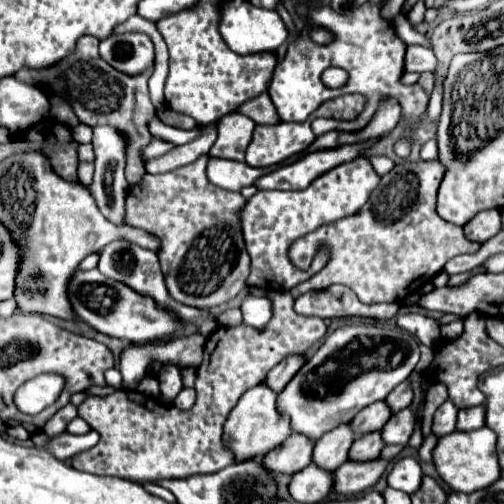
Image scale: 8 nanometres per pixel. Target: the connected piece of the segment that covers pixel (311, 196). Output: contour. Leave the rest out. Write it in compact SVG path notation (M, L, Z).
M359 157L319 175L307 189L255 193L241 211L243 237L251 257L251 275L247 285L255 285L265 291L289 291L297 283L309 279L307 271L301 271L291 263L291 243L321 225L355 215L367 203L371 191L379 185L379 179L381 177L375 173L371 161L367 157Z

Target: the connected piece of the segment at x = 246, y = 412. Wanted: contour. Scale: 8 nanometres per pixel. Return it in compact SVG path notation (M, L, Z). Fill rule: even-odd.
M261 383L261 385L253 387L251 391L247 391L239 399L239 403L233 407L233 411L229 413L229 417L225 421L225 429L223 429L223 445L233 451L235 463L247 461L247 459L259 459L259 457L267 455L271 449L279 447L279 443L283 443L291 435L287 417L277 413L275 399L277 399L277 395Z

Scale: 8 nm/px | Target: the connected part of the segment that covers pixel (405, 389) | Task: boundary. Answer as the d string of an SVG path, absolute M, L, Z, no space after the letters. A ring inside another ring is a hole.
M403 381L403 383L399 383L399 385L391 391L391 395L387 395L385 403L389 405L391 413L397 413L397 411L409 407L411 399L413 399L413 389L411 389L409 381Z

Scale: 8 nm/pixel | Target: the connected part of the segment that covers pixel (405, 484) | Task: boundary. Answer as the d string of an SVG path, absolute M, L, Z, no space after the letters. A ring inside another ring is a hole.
M407 457L407 459L401 459L393 465L391 473L387 475L387 483L389 487L393 489L399 489L399 491L405 491L405 493L413 493L413 489L419 489L421 485L421 467L419 467L419 461L415 457Z

